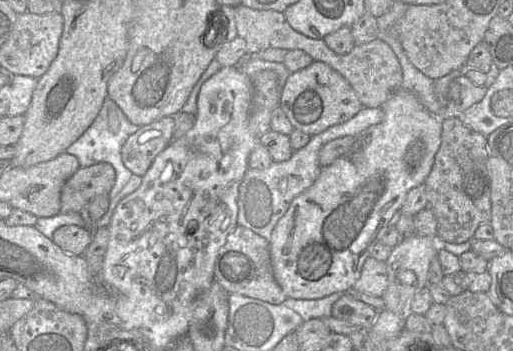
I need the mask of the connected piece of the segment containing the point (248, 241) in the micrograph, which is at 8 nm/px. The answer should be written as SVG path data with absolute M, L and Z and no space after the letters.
M237 225L220 249L214 269L215 282L228 293L241 294L278 305L287 299L274 278L270 259L269 241L252 230Z

